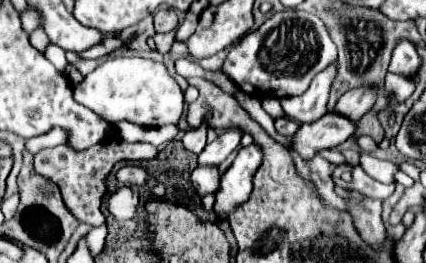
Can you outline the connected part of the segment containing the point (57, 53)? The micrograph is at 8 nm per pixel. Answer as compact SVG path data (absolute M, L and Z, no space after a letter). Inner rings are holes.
M50 43L48 47L46 47L46 59L58 69L58 73L64 73L64 67L68 65L68 61L66 61L66 51L62 49L62 47L58 47L58 45L54 45L54 43Z

